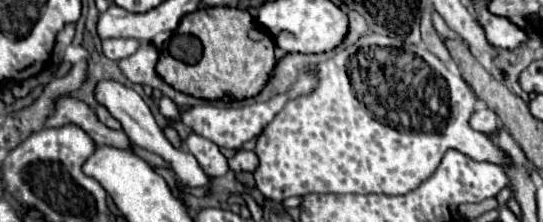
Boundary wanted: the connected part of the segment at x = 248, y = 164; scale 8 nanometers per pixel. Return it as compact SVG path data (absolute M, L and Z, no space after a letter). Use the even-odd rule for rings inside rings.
M238 150L234 158L228 160L232 172L254 172L258 168L258 156L254 152Z

